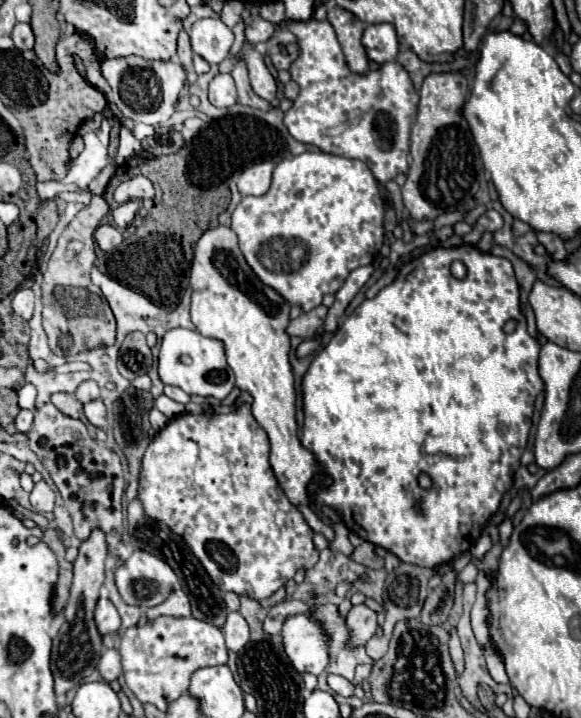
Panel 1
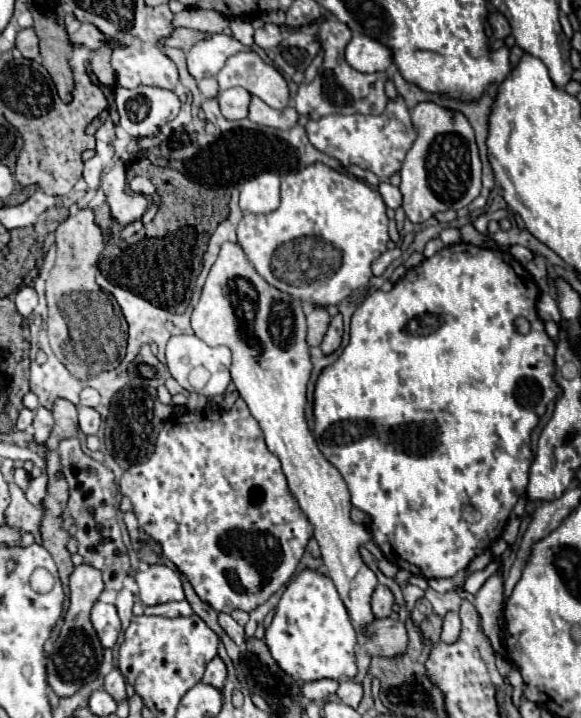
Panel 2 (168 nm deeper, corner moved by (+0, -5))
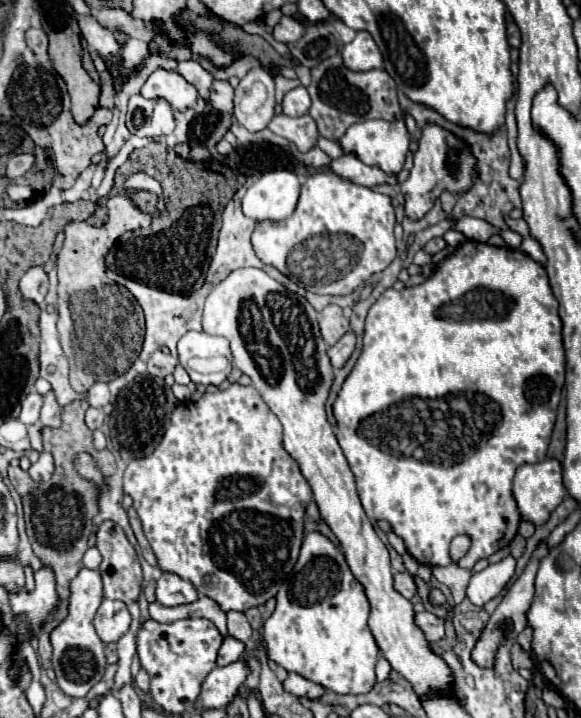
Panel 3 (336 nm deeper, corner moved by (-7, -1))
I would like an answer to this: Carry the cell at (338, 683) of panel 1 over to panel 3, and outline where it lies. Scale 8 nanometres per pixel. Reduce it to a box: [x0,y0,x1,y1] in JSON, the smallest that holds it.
[284,674,324,700]

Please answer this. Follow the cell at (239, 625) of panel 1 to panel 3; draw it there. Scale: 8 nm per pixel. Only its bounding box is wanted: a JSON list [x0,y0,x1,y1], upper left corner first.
[228,612,252,642]

